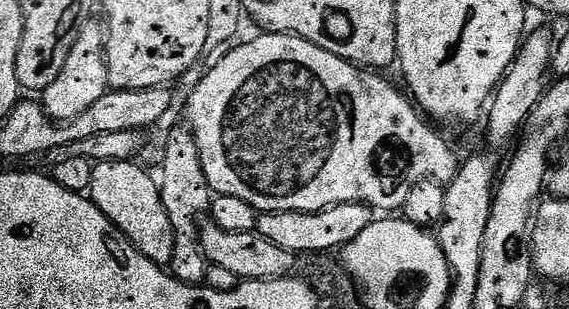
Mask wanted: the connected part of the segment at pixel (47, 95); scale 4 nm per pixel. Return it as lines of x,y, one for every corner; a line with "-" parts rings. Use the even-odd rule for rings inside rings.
86,24
79,29
76,44
72,44
72,52
68,52
68,60
64,60
64,69
48,88
41,91
40,101
46,107
47,114
55,122
71,122
80,112
88,112
100,96
104,96
110,89
106,55
104,53
104,30
101,25

